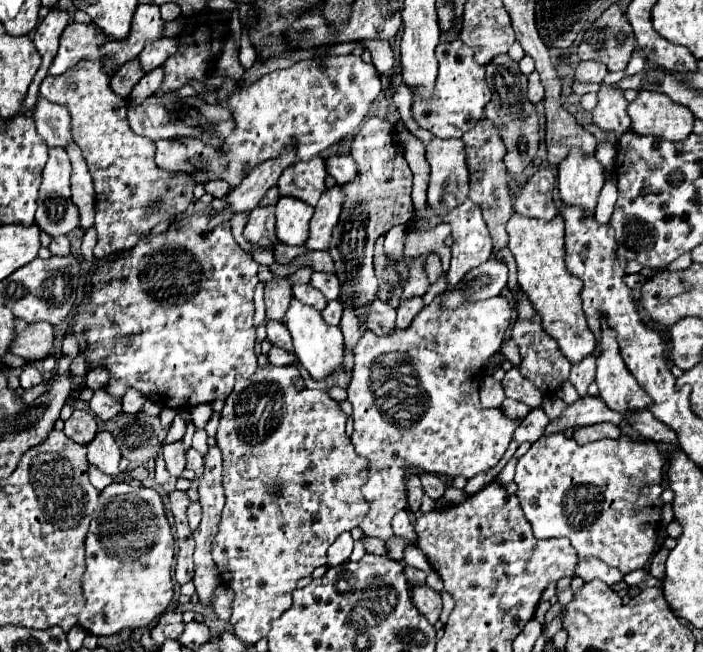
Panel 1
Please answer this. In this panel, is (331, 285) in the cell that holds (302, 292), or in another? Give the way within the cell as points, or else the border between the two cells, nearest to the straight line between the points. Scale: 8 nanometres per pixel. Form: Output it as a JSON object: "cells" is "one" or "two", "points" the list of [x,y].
{"cells":"two","points":[[309,284],[329,300]]}

